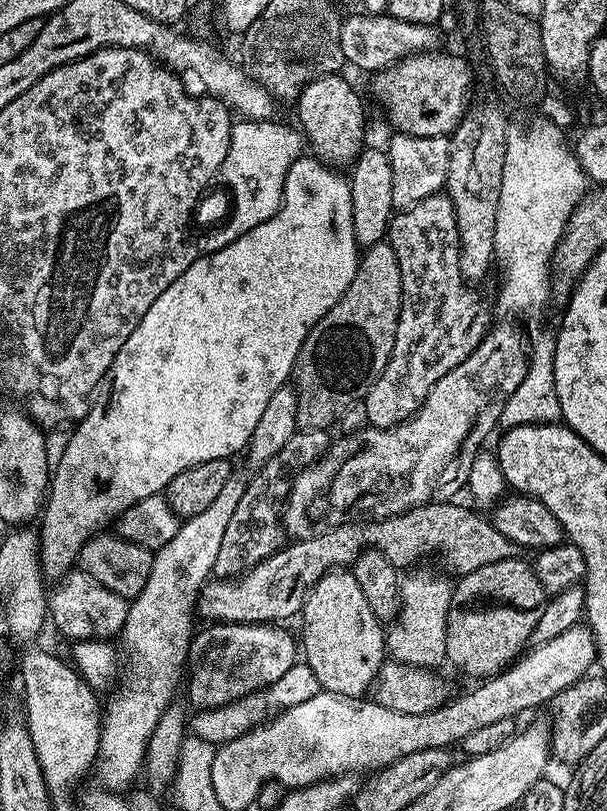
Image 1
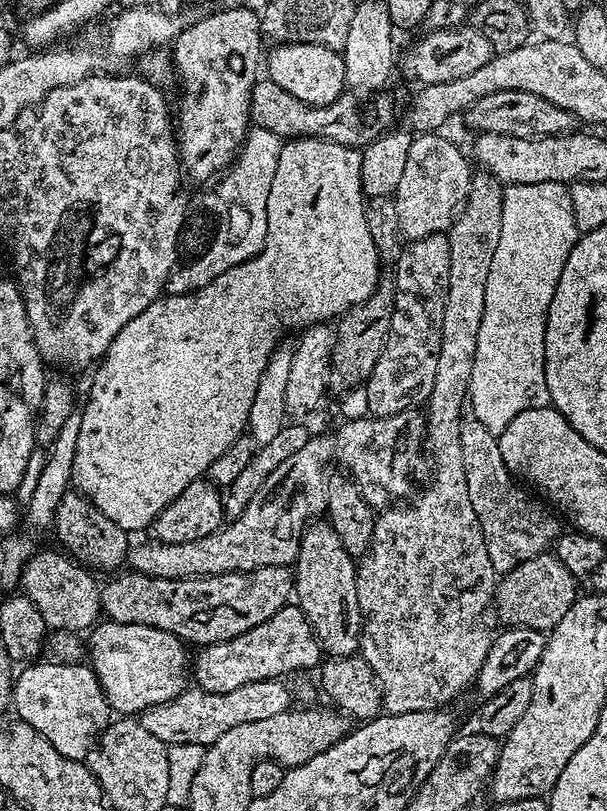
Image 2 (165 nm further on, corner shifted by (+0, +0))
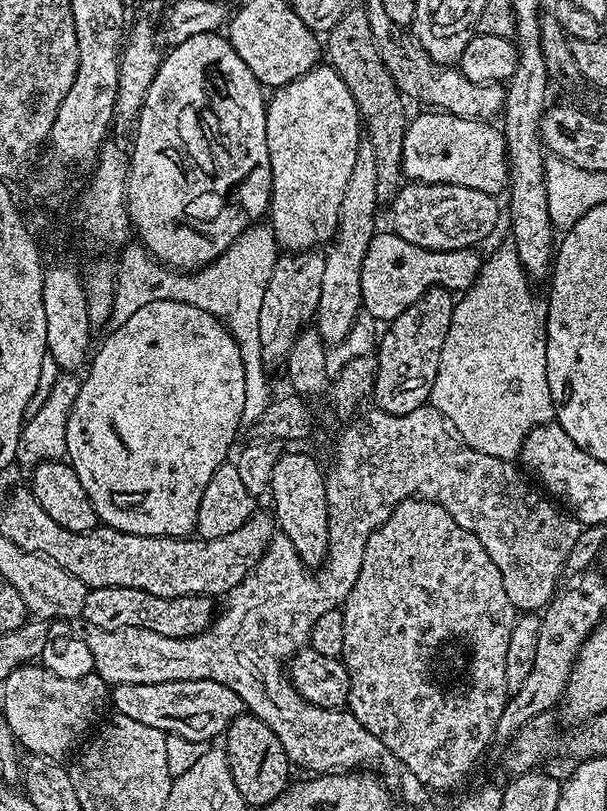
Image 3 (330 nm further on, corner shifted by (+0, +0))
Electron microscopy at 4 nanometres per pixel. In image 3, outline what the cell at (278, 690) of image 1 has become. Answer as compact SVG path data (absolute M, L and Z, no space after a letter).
M183 680L182 682L158 682L157 684L118 684L111 689L110 704L117 713L128 718L134 718L145 726L152 726L156 730L169 736L181 736L190 740L212 742L215 738L223 737L224 733L239 716L245 715L246 709L242 698L230 690L230 686L222 686L222 682L209 680Z

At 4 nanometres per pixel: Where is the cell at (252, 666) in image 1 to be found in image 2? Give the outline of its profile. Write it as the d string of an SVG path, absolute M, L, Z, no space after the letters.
M292 602L285 604L278 614L266 618L266 622L246 630L246 634L238 634L238 638L226 642L205 644L197 652L200 653L194 656L194 684L210 694L230 694L230 690L238 690L238 686L250 682L288 678L291 672L315 669L322 660L320 639L304 611Z

